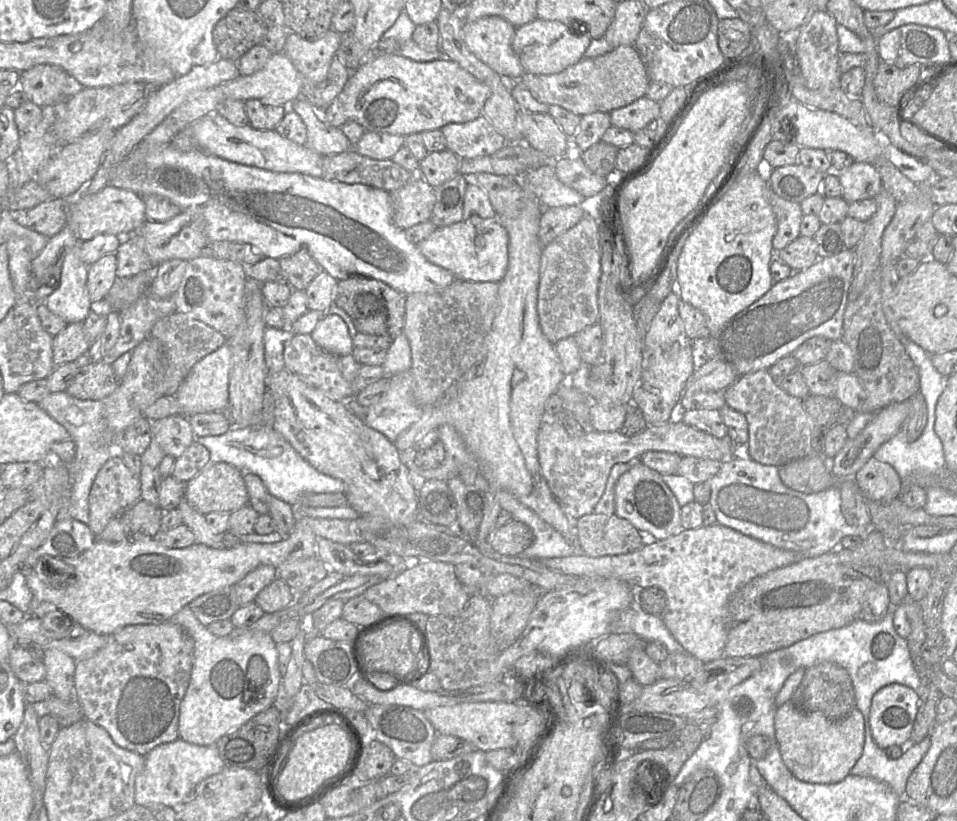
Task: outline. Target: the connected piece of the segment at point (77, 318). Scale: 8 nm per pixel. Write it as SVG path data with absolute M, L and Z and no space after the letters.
M77 245L71 248L64 256L58 287L44 301L67 324L83 322L91 310L87 290L89 266L80 259Z

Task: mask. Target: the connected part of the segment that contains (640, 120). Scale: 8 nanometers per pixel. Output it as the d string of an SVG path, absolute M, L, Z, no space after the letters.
M642 96L631 104L610 112L610 122L613 126L633 133L658 117L660 117L660 102L653 101L647 96Z

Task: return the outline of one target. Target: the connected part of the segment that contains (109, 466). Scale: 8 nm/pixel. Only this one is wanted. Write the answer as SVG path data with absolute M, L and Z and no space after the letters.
M120 455L111 457L96 475L90 489L89 523L98 537L115 517L131 508L141 497L139 477L123 463Z

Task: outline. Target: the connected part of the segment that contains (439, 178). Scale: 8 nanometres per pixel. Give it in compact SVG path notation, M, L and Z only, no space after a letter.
M450 150L431 152L420 161L418 176L436 188L460 173L461 162Z

